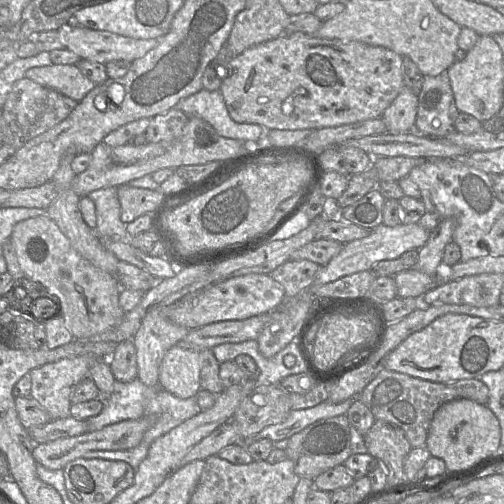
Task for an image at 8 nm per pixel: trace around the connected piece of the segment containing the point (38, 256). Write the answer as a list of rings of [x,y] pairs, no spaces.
[[[47,216],[33,217],[20,221],[12,230],[10,242],[15,248],[18,262],[25,277],[40,283],[51,294],[59,298],[65,325],[75,339],[90,338],[122,322],[125,312],[121,309],[119,303],[120,285],[117,279],[79,254],[72,247],[70,240],[63,234],[55,221]]]

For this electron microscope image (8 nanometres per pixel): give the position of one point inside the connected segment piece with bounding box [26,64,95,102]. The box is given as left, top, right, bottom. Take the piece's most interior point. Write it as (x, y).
(67, 80)

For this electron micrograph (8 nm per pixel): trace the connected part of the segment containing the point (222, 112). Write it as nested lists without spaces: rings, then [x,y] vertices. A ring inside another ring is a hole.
[[[201,89],[181,100],[176,107],[187,116],[199,117],[208,122],[216,132],[225,138],[257,141],[266,132],[262,126],[235,122],[229,115],[220,91]]]

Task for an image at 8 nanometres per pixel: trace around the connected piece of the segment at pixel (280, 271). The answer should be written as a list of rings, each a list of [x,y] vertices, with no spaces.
[[[289,260],[270,275],[284,289],[288,299],[297,297],[313,285],[320,265],[310,260]]]

